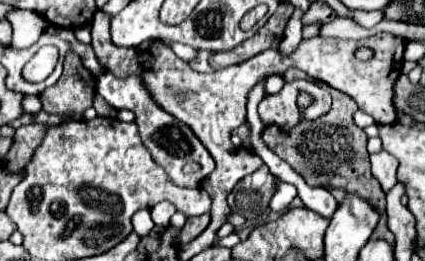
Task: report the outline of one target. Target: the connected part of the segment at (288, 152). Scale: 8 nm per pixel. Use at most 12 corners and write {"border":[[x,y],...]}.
{"border":[[348,95],[288,131],[268,125],[266,147],[310,187],[374,203],[372,239],[394,235],[386,195],[370,173],[368,135]]}

